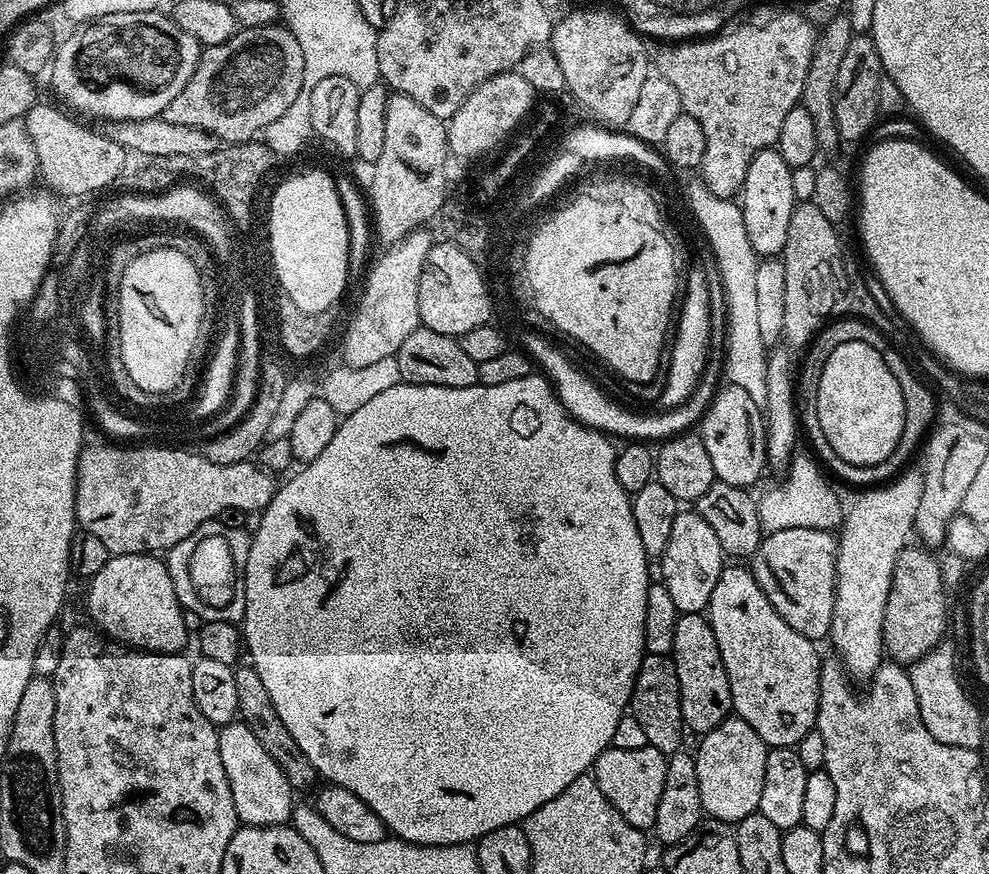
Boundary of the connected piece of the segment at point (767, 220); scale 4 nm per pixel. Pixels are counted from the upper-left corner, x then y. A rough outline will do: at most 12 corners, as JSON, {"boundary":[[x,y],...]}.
{"boundary":[[775,147],[754,154],[738,193],[757,257],[786,246],[798,201]]}

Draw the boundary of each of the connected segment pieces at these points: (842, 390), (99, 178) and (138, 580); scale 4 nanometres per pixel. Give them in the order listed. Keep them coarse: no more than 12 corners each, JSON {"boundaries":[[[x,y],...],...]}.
{"boundaries":[[[842,342],[818,382],[836,444],[893,454],[904,398],[874,344]],[[37,102],[22,117],[61,197],[115,185],[124,147]],[[109,555],[84,604],[132,650],[185,651],[188,624],[159,555]]]}

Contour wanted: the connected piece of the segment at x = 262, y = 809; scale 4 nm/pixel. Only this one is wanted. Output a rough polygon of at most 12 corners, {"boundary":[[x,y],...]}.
{"boundary":[[241,722],[218,754],[241,825],[288,824],[294,789]]}

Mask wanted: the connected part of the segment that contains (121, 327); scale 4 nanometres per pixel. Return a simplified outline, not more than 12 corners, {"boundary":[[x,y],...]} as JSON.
{"boundary":[[152,249],[121,276],[118,357],[172,392],[206,305],[186,254]]}

